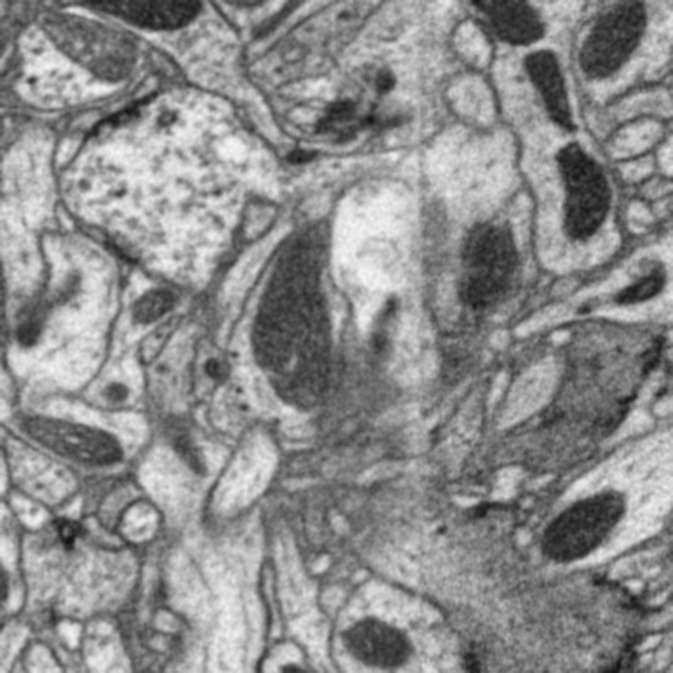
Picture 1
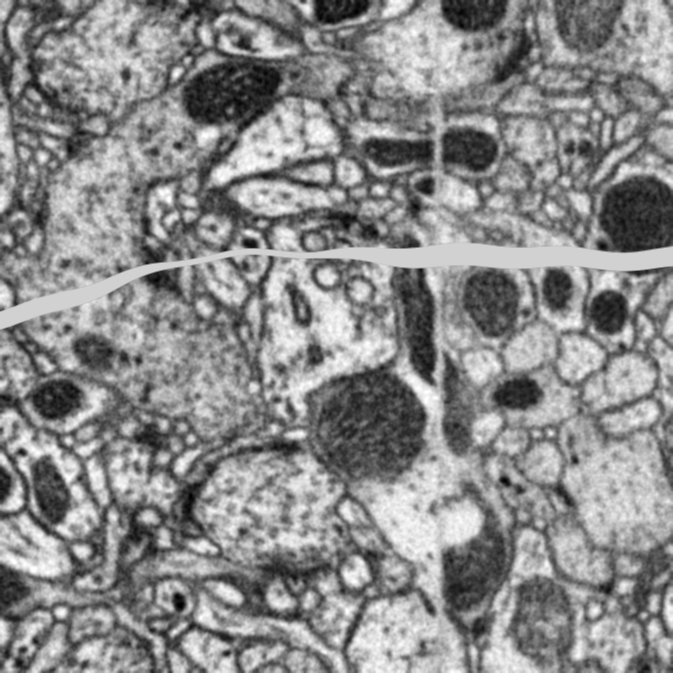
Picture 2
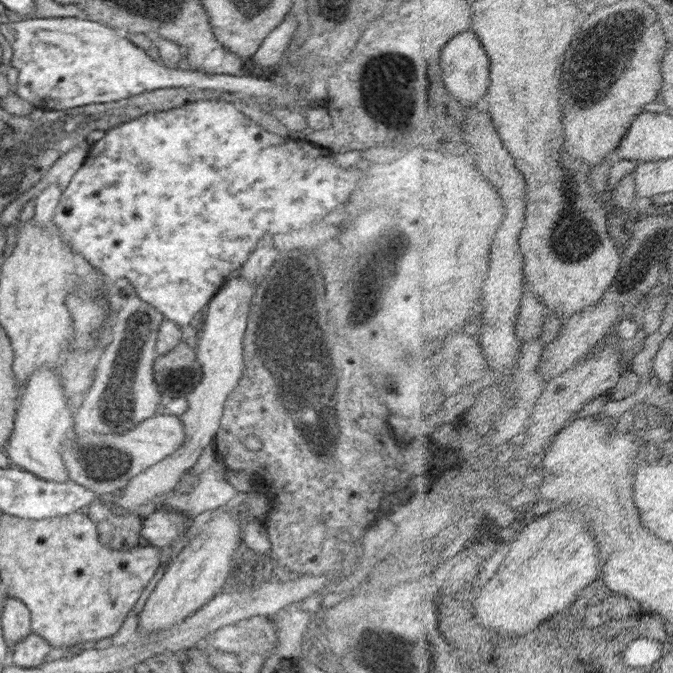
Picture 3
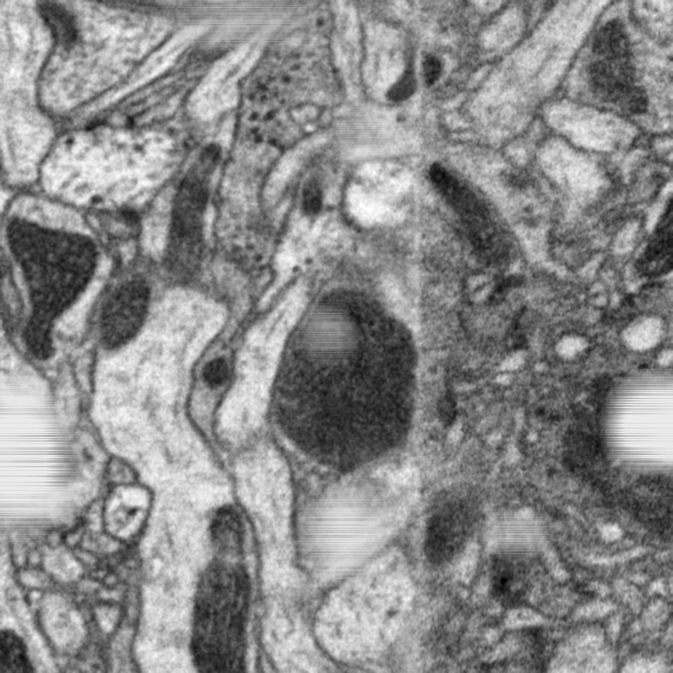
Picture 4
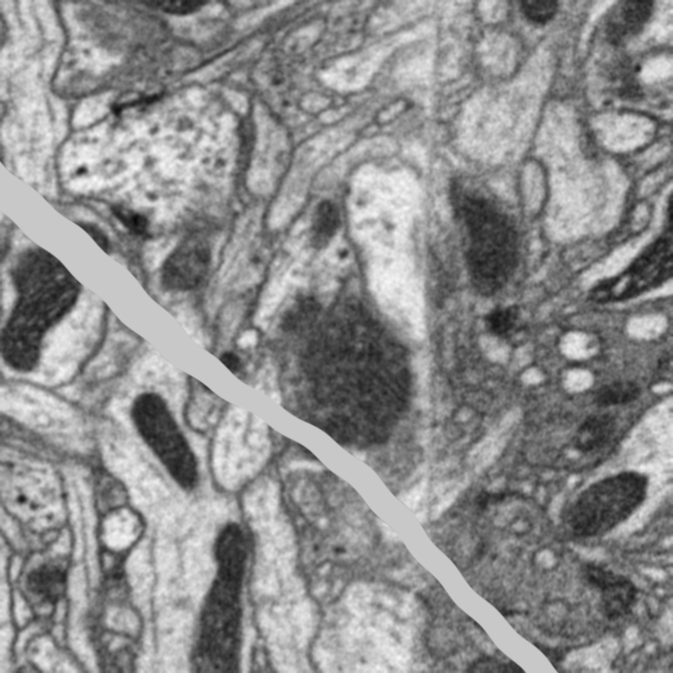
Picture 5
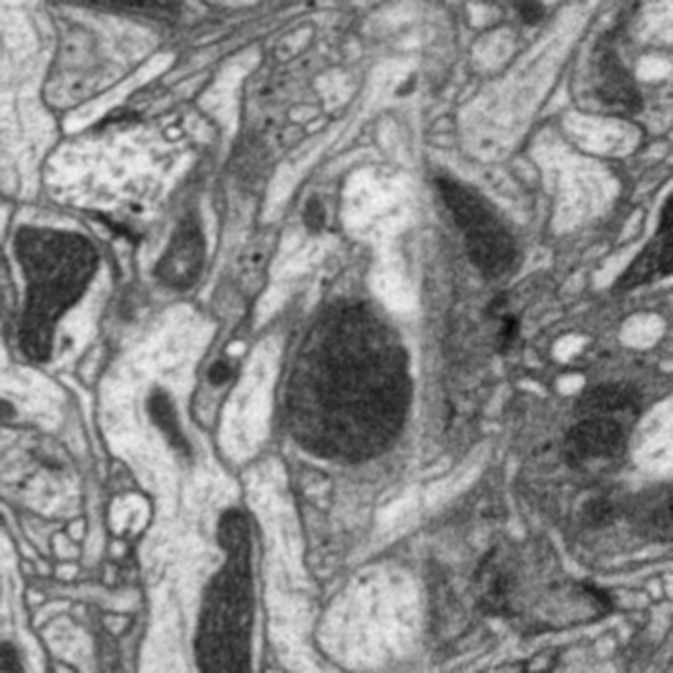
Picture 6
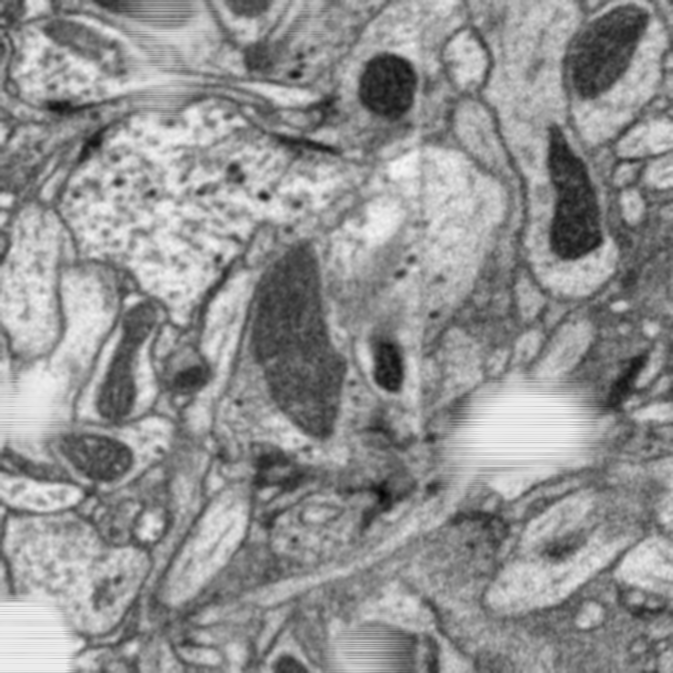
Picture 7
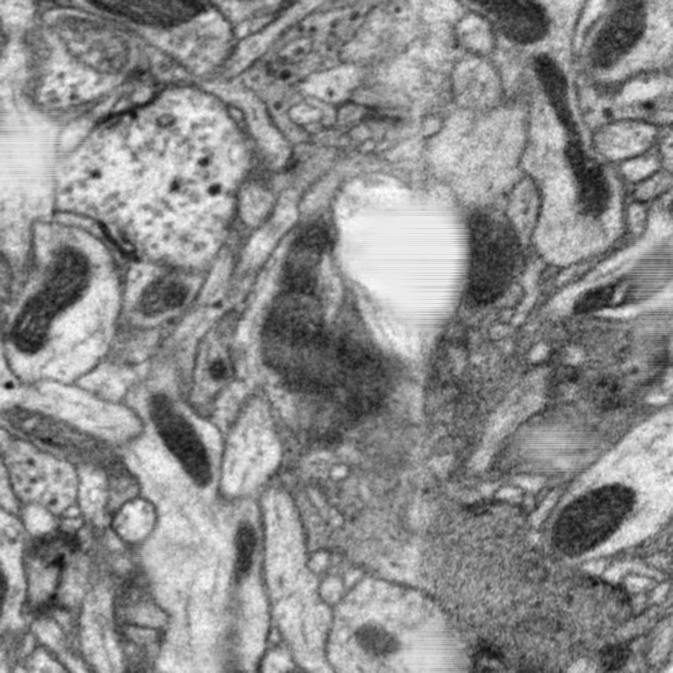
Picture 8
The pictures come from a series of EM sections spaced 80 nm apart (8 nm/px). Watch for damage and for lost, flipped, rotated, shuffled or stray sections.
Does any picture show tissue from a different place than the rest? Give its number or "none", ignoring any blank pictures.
2

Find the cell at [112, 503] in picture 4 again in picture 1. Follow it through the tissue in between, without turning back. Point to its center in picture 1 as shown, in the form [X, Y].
[140, 524]

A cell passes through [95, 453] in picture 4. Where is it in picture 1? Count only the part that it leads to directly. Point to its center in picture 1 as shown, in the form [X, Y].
[43, 479]

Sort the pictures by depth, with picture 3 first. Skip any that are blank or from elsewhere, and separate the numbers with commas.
3, 7, 1, 8, 5, 6, 4

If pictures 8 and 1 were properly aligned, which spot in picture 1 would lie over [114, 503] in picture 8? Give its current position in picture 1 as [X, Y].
[114, 503]

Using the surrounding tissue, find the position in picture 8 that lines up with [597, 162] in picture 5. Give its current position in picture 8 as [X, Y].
[591, 168]

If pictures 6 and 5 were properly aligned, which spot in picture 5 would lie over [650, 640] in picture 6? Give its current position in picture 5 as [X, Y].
[659, 630]

